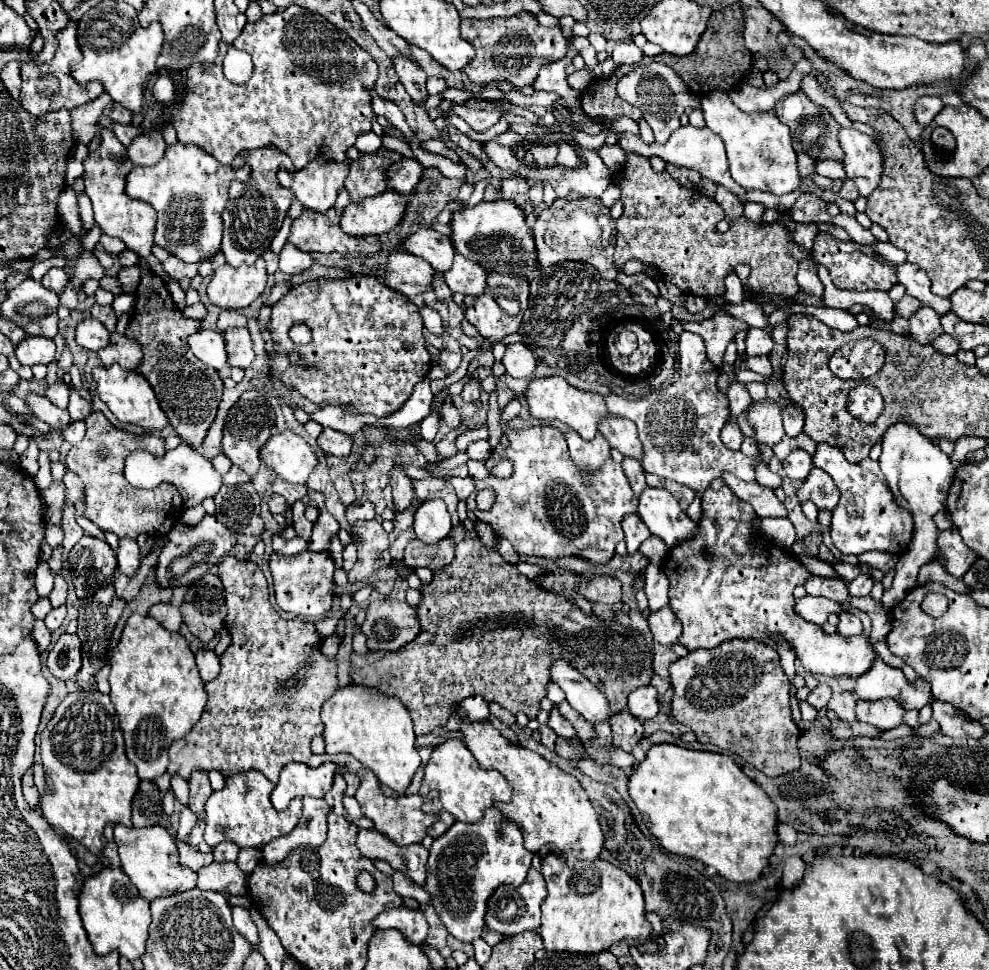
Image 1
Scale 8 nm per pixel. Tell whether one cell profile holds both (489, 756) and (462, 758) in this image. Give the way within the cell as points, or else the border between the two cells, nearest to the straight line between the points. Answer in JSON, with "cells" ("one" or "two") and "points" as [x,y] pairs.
{"cells":"two","points":[[464,741],[467,748],[473,753],[477,762],[484,769],[498,770],[512,788],[512,798],[510,801],[508,803],[496,801],[493,807]]}

